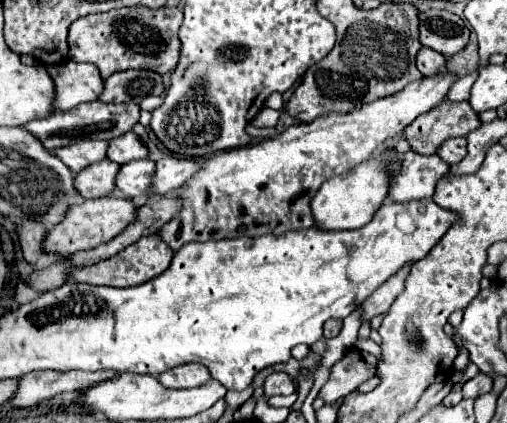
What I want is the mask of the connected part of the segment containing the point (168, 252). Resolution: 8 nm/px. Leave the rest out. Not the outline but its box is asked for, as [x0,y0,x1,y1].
[67,233,173,287]

